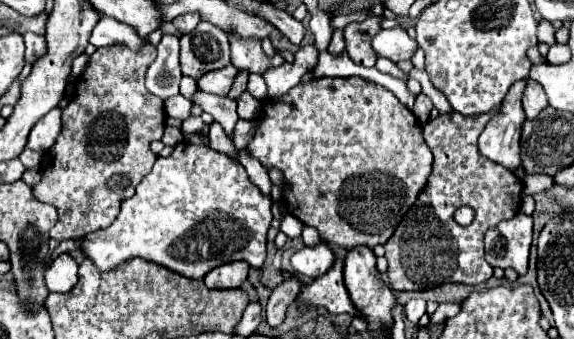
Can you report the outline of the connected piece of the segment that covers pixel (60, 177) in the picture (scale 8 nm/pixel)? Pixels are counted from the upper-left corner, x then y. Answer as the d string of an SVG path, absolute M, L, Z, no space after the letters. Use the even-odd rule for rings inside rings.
M145 44L141 54L125 50L125 46L97 48L85 72L77 78L75 98L63 108L63 130L43 156L43 178L33 186L35 198L55 206L59 212L59 220L49 232L53 240L79 240L109 226L117 218L121 202L135 194L135 186L151 170L157 156L151 152L149 144L161 140L165 130L163 100L149 94L143 84L155 54L153 44ZM99 116L101 158L95 158L89 148Z

